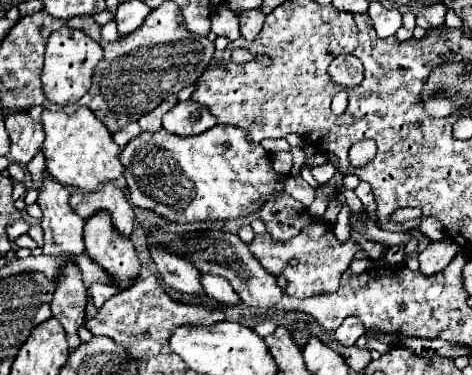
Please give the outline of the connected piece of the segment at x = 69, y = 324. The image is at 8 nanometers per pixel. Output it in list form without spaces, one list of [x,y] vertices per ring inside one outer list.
[[[76,266],[64,268],[52,298],[52,314],[66,330],[68,348],[78,348],[82,344],[78,328],[84,324],[86,300],[86,288],[80,280],[80,272],[76,272]]]

